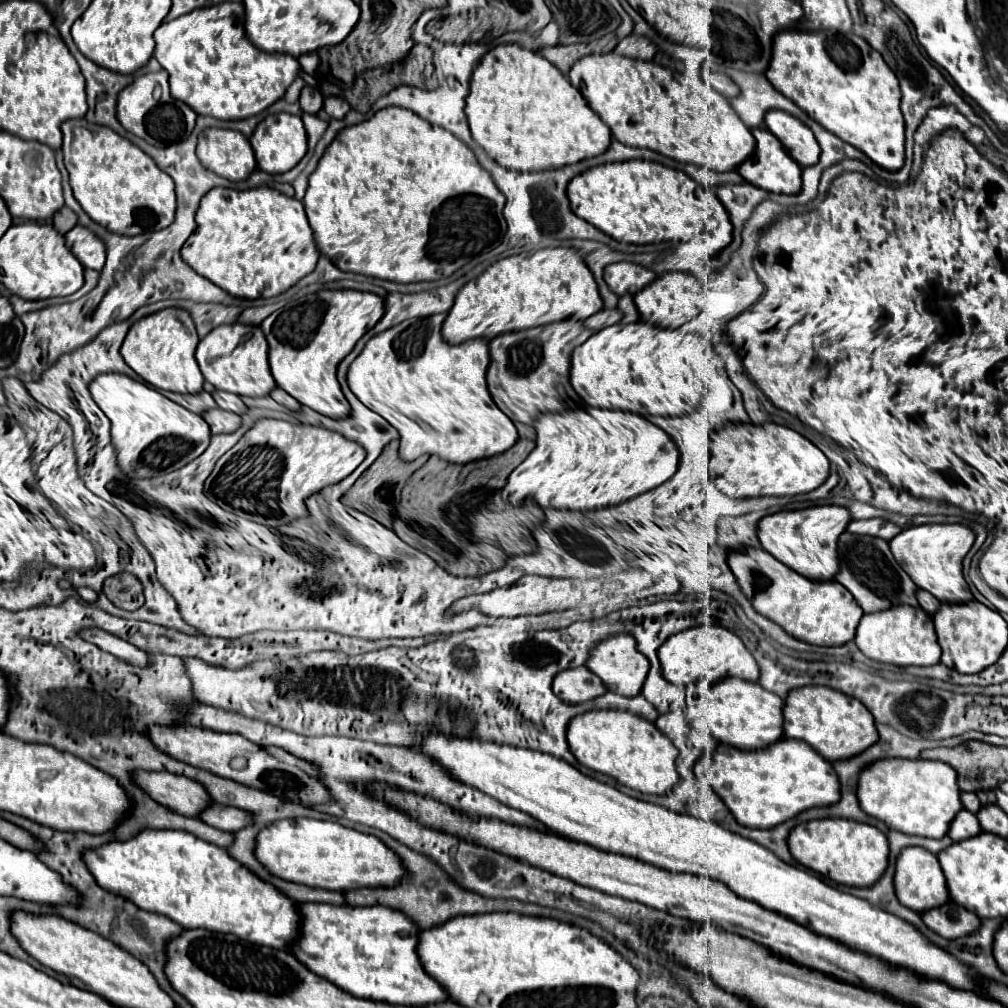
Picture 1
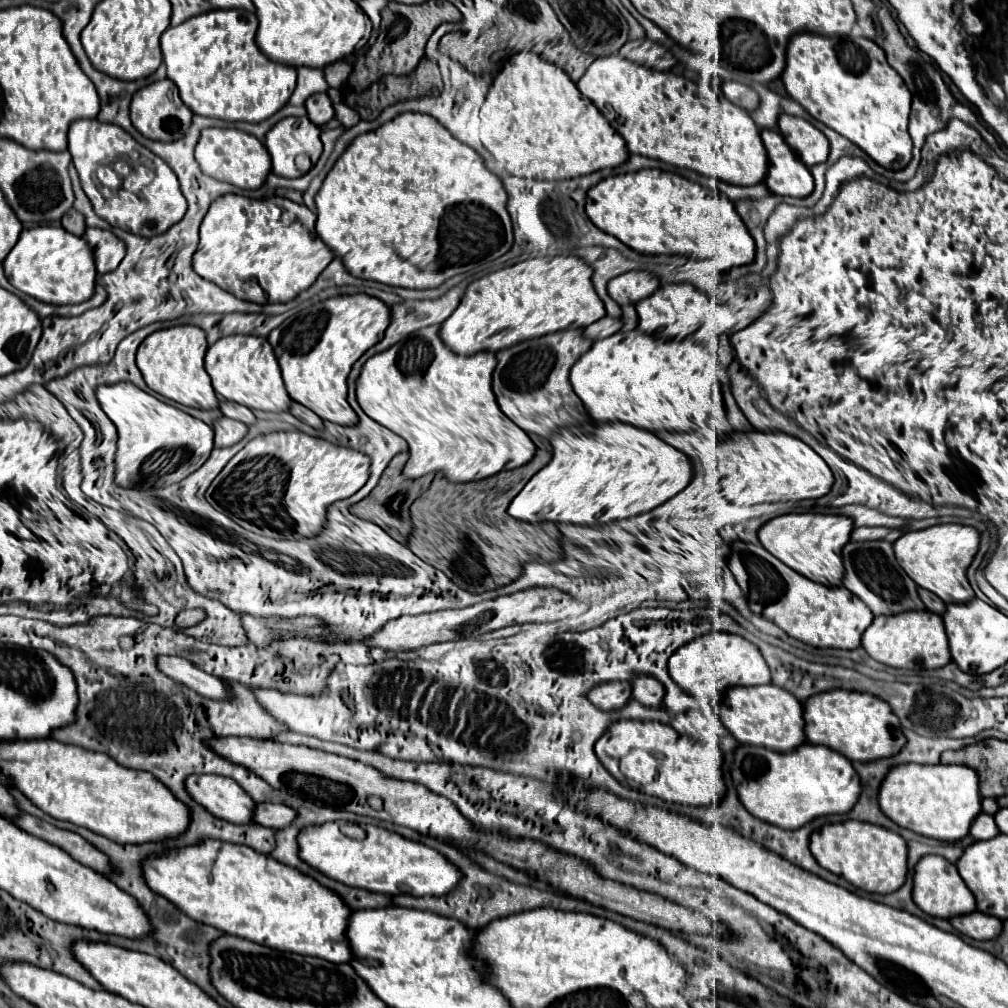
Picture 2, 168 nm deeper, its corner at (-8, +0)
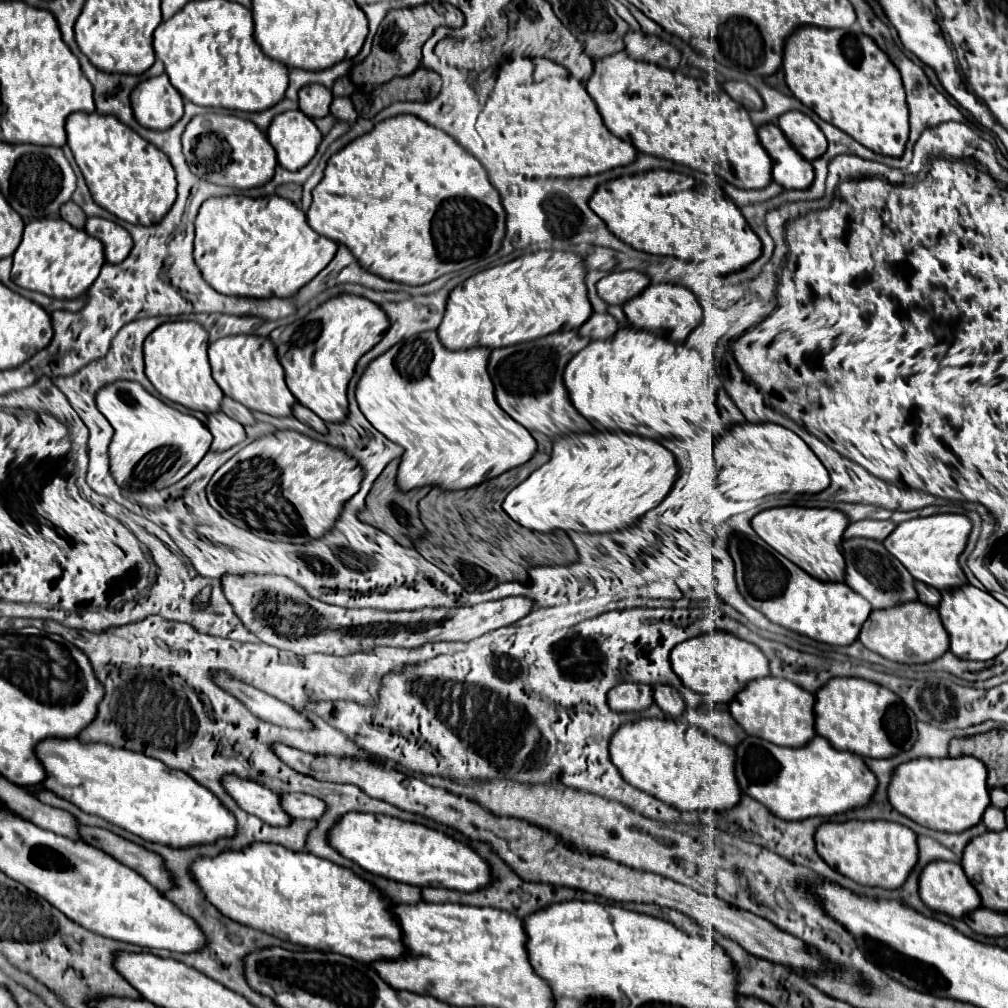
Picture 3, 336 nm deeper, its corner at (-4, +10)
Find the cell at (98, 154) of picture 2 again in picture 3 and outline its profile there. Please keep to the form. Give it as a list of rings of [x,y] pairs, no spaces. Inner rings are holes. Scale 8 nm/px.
[[[76,112],[66,122],[68,146],[74,152],[94,202],[120,220],[130,224],[152,226],[160,222],[176,200],[174,168],[164,152],[140,138],[132,128],[122,124],[116,116],[98,112]]]

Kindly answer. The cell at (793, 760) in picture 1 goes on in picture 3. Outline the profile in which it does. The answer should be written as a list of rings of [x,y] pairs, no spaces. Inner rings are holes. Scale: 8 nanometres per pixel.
[[[748,736],[744,742],[740,742],[736,746],[736,756],[738,756],[736,778],[738,778],[742,792],[752,796],[754,800],[762,802],[774,816],[778,816],[782,820],[806,820],[812,816],[834,816],[834,814],[842,814],[846,810],[862,808],[862,806],[870,804],[870,800],[876,792],[876,786],[878,786],[876,776],[862,762],[862,756],[836,750],[822,736],[816,736],[810,744],[800,746],[800,748],[776,746],[762,738]]]

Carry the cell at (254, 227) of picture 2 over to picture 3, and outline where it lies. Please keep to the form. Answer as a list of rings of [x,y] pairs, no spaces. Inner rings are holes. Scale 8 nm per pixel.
[[[224,196],[210,198],[200,206],[196,216],[196,238],[194,238],[194,260],[204,276],[204,280],[224,296],[244,296],[244,298],[288,298],[294,296],[302,286],[306,286],[314,276],[318,276],[334,258],[338,244],[330,238],[316,234],[308,222],[306,214],[286,198],[266,196],[266,198],[244,198],[244,196]]]

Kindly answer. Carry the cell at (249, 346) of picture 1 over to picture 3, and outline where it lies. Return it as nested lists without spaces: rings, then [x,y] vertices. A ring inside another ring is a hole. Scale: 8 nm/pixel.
[[[228,336],[228,338],[222,338],[214,344],[210,344],[208,356],[210,356],[210,366],[212,366],[212,376],[226,396],[240,402],[248,410],[264,412],[270,416],[292,416],[292,406],[296,400],[284,382],[284,368],[276,358],[276,350],[274,350],[270,338],[262,340],[258,336]]]

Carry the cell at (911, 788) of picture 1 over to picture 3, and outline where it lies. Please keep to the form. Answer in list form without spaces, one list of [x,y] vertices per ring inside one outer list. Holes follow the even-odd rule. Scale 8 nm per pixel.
[[[972,756],[918,758],[918,760],[910,760],[906,764],[900,764],[894,770],[892,782],[888,786],[888,798],[900,814],[908,816],[910,820],[914,820],[922,826],[928,826],[932,830],[942,830],[942,832],[964,832],[964,830],[976,826],[982,820],[984,810],[990,806],[986,778],[988,778],[986,766],[978,758],[972,758]]]

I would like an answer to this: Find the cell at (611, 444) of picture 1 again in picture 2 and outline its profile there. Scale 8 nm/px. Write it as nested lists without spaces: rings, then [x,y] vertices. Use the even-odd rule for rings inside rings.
[[[588,422],[580,426],[568,426],[560,428],[558,434],[550,438],[552,442],[552,460],[538,470],[528,484],[522,488],[522,492],[510,502],[508,514],[526,520],[526,522],[572,522],[572,524],[582,524],[582,526],[600,526],[610,520],[620,520],[620,518],[630,518],[638,516],[642,512],[648,512],[662,502],[670,500],[676,496],[680,490],[684,490],[690,480],[692,480],[692,462],[690,458],[676,450],[674,446],[666,444],[660,440],[656,434],[636,428],[636,426],[626,426],[622,422]]]

